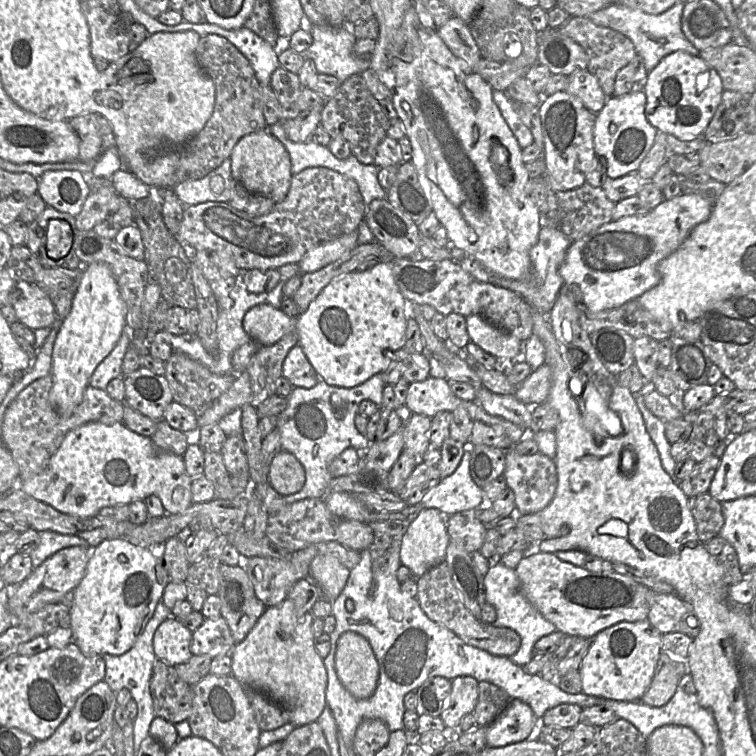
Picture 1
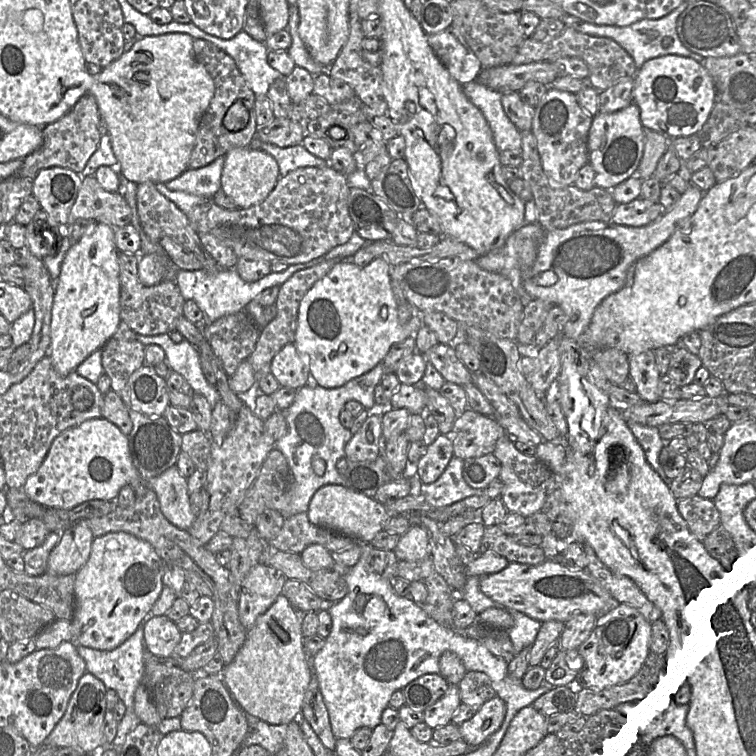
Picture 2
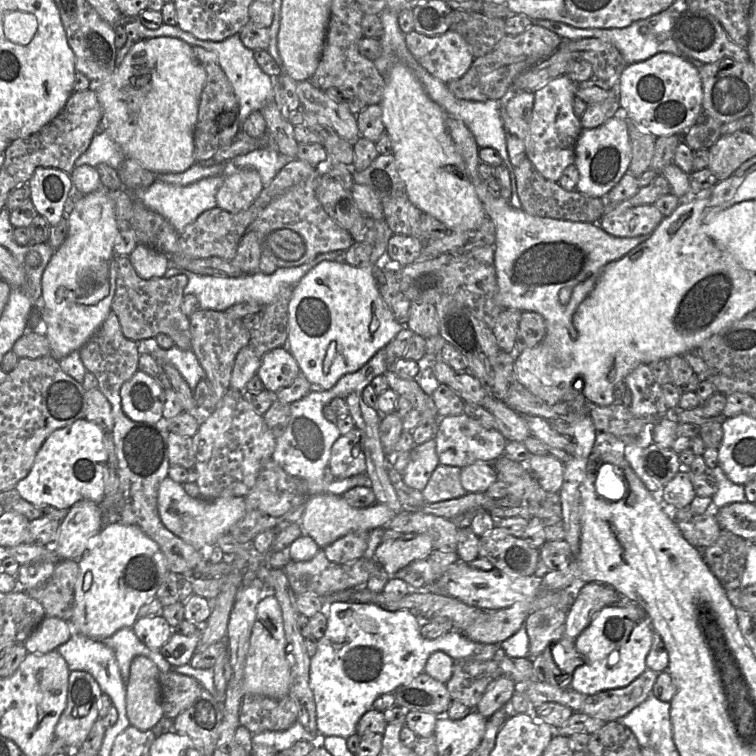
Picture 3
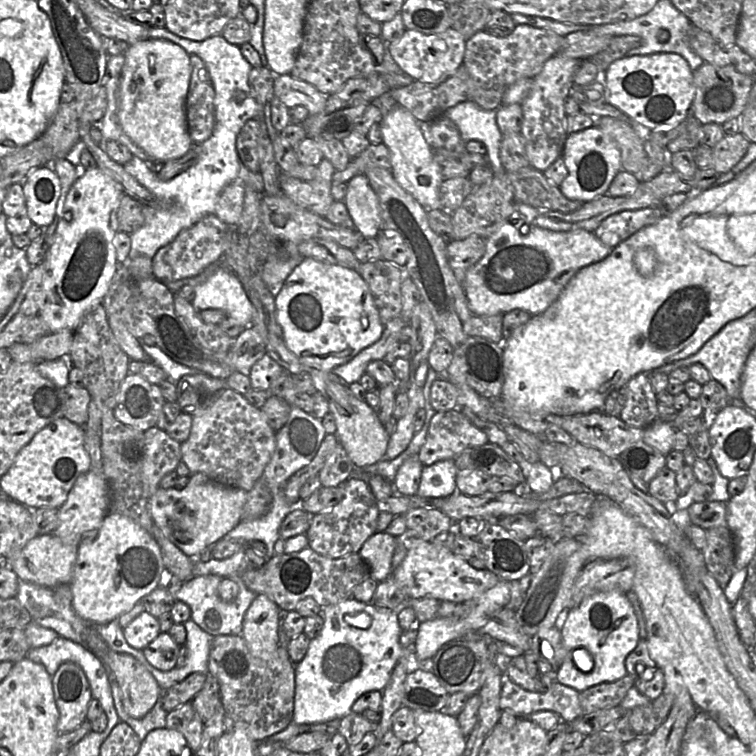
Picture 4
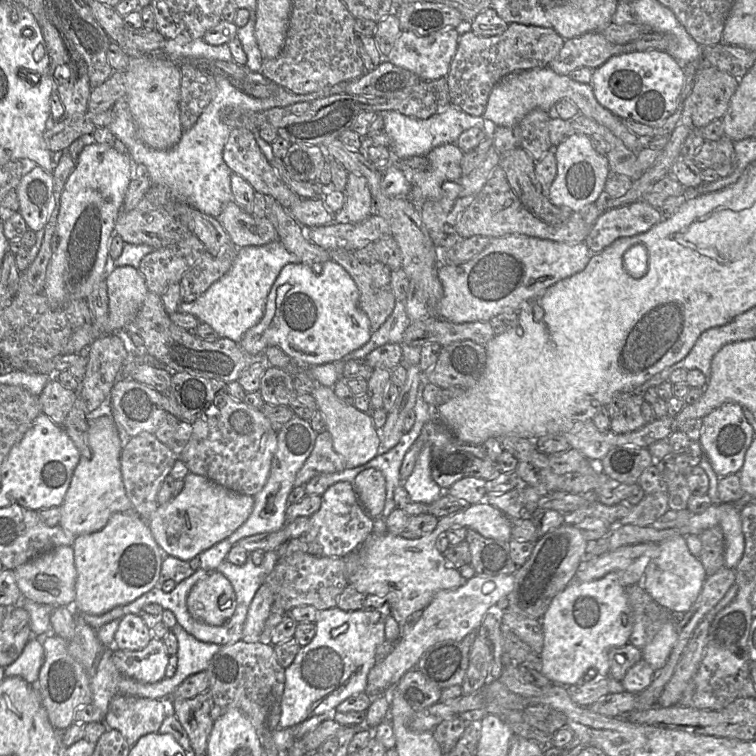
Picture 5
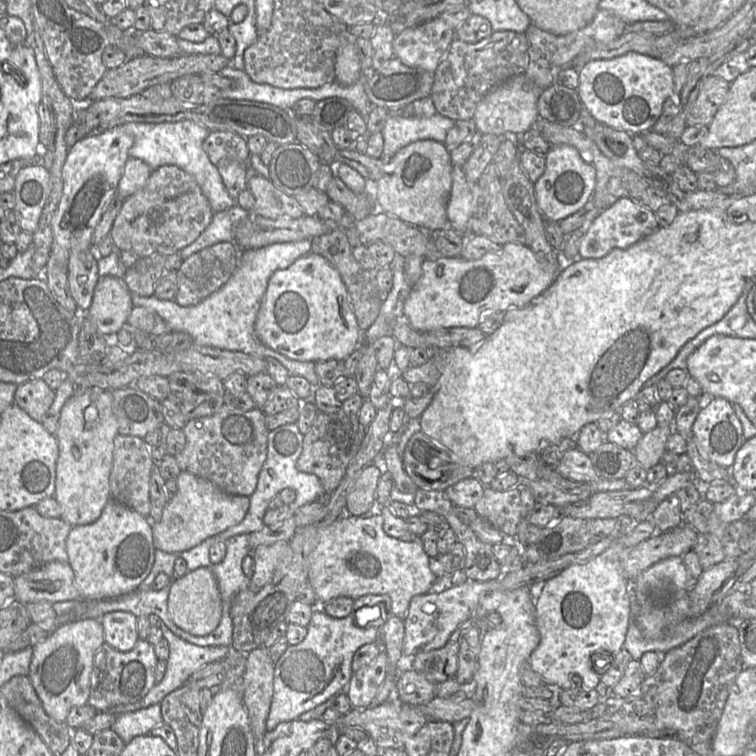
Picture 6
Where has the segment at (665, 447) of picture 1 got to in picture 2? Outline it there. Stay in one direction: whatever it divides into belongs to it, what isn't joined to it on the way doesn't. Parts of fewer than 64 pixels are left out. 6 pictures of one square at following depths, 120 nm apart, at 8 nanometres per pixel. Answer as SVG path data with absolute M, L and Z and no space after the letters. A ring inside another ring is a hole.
M627 421L627 424L641 445L649 465L659 474L661 479L669 485L672 480L666 477L658 460L662 448L666 444L659 434L659 427L645 426L634 421Z

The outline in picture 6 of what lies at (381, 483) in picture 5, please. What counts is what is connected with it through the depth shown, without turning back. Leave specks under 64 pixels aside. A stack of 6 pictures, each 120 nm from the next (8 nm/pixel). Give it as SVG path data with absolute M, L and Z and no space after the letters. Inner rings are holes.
M374 464L362 469L347 495L346 514L362 516L373 508L381 475L381 470Z

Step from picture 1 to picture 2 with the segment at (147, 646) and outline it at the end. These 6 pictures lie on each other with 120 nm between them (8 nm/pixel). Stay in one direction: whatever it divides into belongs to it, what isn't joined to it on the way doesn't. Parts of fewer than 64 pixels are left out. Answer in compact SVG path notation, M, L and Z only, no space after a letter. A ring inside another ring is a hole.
M151 614L146 615L135 633L113 650L101 651L77 645L78 654L83 658L86 664L86 673L90 673L98 678L105 685L107 690L114 690L118 694L120 701L125 705L124 717L118 724L117 733L111 744L111 748L114 749L117 754L118 750L124 744L127 735L141 723L134 712L133 703L135 690L143 683L145 674L144 653L146 647L144 645L143 626L150 617L156 616Z

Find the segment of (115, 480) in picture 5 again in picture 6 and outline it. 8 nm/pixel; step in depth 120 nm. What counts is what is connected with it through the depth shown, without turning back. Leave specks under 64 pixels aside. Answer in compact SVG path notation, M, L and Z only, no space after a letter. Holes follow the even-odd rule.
M77 387L76 392L61 409L55 435L59 456L56 464L54 497L61 508L60 518L72 527L95 522L111 499L109 479L114 440L119 435L111 392L100 387Z

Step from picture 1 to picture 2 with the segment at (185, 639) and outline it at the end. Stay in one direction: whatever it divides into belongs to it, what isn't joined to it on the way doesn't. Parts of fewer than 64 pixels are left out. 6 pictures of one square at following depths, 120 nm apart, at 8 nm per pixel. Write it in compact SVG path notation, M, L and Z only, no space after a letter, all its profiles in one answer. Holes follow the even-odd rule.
M166 614L150 617L144 623L144 645L150 653L159 658L172 657L175 647L181 640L182 633L176 623Z

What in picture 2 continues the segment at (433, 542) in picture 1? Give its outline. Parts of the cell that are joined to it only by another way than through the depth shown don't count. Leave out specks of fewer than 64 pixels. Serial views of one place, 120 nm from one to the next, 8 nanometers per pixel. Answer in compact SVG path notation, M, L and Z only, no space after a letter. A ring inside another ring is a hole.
M412 525L400 536L394 552L399 561L418 561L430 556L430 536L422 525Z

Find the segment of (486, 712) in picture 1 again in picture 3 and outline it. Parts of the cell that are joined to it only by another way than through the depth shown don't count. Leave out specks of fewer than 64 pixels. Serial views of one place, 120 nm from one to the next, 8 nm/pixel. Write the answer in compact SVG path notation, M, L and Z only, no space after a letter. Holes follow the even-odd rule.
M497 658L488 661L454 660L453 673L446 687L452 700L475 710L489 684L502 675Z

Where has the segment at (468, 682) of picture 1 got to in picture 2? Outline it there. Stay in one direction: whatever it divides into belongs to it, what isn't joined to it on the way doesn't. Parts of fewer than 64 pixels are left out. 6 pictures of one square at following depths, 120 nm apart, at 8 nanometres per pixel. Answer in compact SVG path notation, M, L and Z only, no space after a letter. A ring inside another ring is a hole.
M458 685L450 686L437 703L423 712L424 723L434 731L454 725L453 719L461 704Z

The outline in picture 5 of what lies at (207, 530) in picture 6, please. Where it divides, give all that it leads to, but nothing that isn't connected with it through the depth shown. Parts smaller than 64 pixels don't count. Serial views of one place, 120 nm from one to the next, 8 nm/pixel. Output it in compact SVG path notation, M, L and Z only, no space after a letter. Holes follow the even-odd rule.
M189 472L182 491L168 502L158 505L147 520L158 546L166 554L189 561L231 535L250 515L253 496L240 494L204 476Z

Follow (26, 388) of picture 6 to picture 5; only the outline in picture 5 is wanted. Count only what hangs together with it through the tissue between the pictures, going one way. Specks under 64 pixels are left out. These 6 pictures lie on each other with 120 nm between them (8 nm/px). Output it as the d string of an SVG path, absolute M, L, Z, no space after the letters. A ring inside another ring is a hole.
M51 379L39 395L42 413L54 423L63 426L77 399L77 391L78 389L66 389L56 379Z

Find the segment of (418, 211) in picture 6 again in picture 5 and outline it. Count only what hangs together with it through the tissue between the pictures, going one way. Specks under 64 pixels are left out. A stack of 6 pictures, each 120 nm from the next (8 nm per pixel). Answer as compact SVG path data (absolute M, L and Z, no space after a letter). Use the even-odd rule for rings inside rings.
M444 144L432 149L427 154L427 169L412 178L411 200L416 204L427 200L439 200L443 196L443 184L447 181L458 181L463 176L461 169L463 155L464 152L455 144Z

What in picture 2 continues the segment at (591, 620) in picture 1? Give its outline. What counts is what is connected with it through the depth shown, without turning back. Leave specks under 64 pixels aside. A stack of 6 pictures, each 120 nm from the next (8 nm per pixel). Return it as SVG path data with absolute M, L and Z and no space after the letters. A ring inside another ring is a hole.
M545 559L542 563L536 565L510 562L500 572L481 576L480 589L499 606L508 610L519 611L540 622L556 620L566 623L579 614L599 616L616 605L610 593L586 569L568 568L555 559Z

